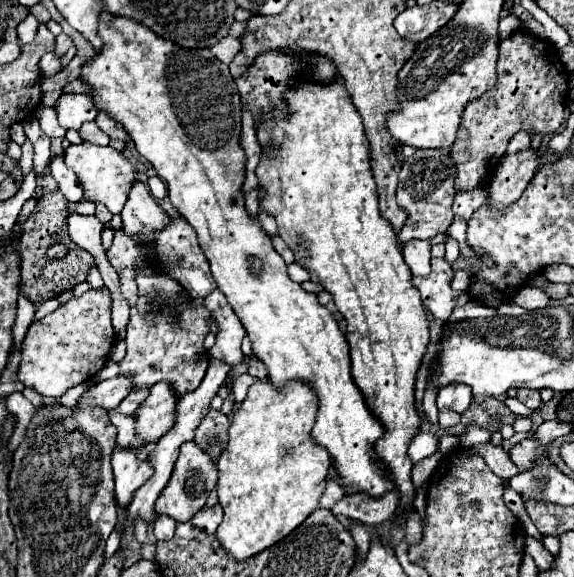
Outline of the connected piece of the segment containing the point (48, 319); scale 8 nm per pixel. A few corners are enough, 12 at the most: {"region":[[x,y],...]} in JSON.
{"region":[[108,287],[34,321],[18,381],[60,397],[114,345]]}

